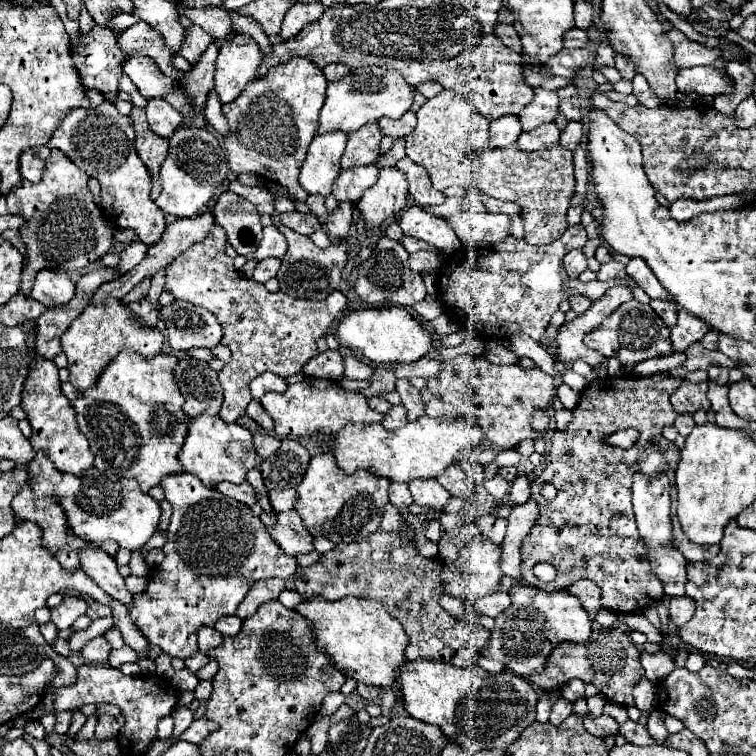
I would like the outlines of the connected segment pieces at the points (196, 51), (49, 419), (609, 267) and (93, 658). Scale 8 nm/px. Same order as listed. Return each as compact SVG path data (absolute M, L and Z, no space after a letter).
M191 26L187 28L187 36L185 36L185 42L181 46L181 56L187 60L187 62L197 62L197 58L207 50L209 42L213 42L213 38L199 26Z
M29 338L29 352L31 352L31 362L29 362L29 374L25 380L25 390L21 392L21 408L27 414L27 420L31 424L31 446L33 448L43 448L47 458L53 460L55 468L61 472L69 472L73 476L81 476L83 470L93 468L93 454L89 450L87 438L77 430L75 422L75 410L61 392L61 382L59 382L59 368L55 362L37 358L35 354L35 338Z
M607 262L601 264L601 268L597 270L597 280L609 280L609 278L625 278L625 266L621 262Z
M97 636L91 642L87 642L87 646L83 646L79 654L87 664L101 664L109 656L109 652L111 652L111 648L109 648L107 640L103 636Z

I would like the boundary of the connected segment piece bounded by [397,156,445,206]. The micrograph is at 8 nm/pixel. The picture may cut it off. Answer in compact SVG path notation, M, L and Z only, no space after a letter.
M405 156L403 160L397 162L397 168L407 176L407 180L409 180L409 194L415 198L417 204L421 204L421 206L443 204L445 194L439 192L439 190L435 190L435 188L431 186L427 172L425 172L419 164L411 162L411 160Z

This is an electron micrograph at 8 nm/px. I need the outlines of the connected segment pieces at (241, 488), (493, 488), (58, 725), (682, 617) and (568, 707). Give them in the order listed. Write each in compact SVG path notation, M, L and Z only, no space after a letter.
M219 482L215 486L217 492L229 496L229 498L235 498L247 506L253 506L255 504L255 492L251 488L249 482L243 482L243 484L229 484L229 482Z
M495 474L491 480L485 480L485 490L493 496L493 498L497 498L497 500L501 500L501 498L505 498L507 494L509 494L509 488L511 488L511 484L507 482L507 480L503 480L499 474Z
M59 712L55 716L55 732L57 734L67 734L67 730L71 726L71 716L73 716L73 712Z
M681 596L681 598L671 598L671 606L669 606L669 618L671 618L671 622L679 628L679 626L683 626L685 622L689 622L691 618L693 618L693 614L695 614L695 604L693 604L693 600L689 600L689 598L685 598L685 596Z
M561 696L561 698L553 704L553 708L551 708L551 714L549 714L549 724L559 726L559 724L561 724L561 722L563 722L569 714L571 714L571 710L573 710L573 704Z

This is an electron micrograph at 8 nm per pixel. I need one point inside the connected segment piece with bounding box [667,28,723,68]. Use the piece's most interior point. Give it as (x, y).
(687, 54)

